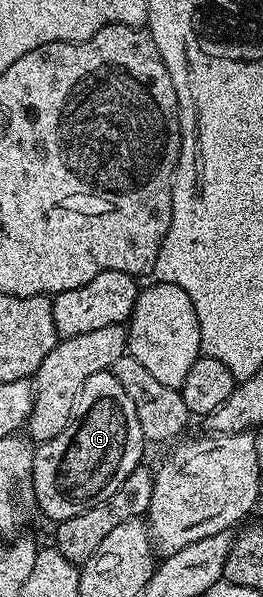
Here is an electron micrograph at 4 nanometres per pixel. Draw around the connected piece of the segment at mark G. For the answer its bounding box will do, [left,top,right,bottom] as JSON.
[30,370,146,523]

